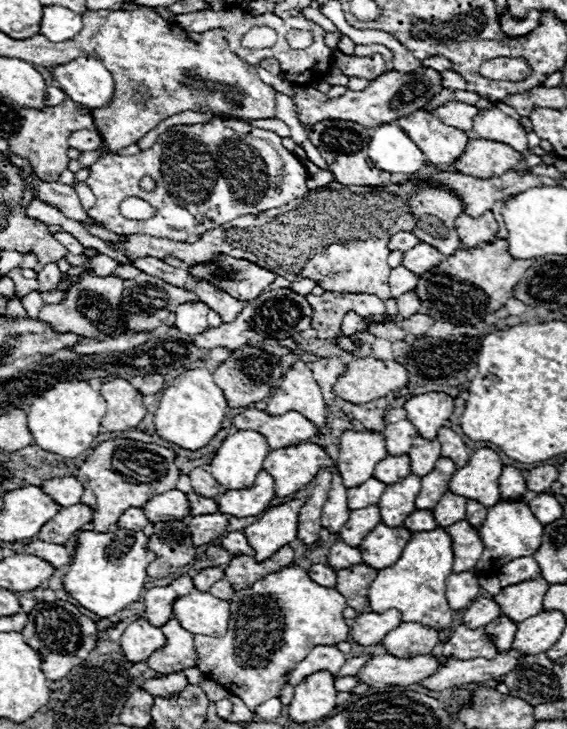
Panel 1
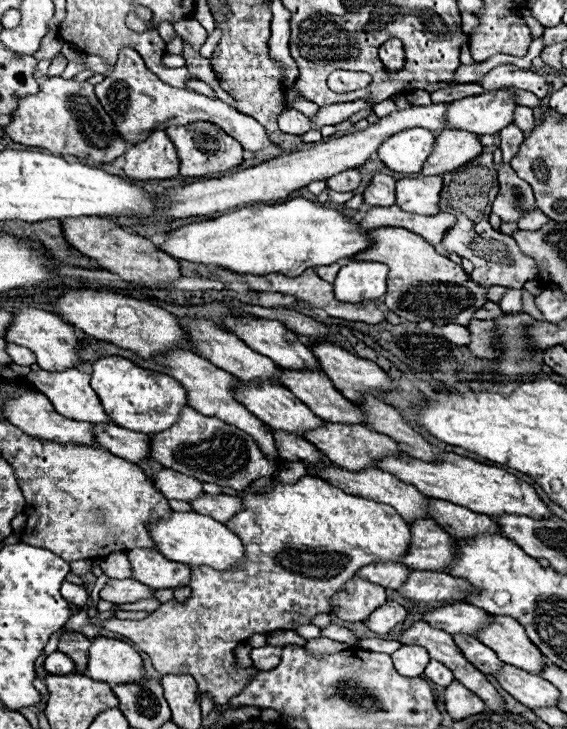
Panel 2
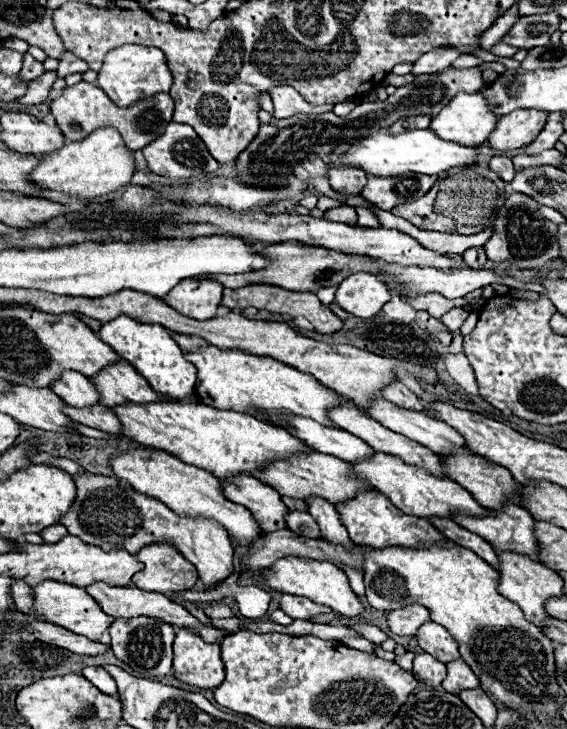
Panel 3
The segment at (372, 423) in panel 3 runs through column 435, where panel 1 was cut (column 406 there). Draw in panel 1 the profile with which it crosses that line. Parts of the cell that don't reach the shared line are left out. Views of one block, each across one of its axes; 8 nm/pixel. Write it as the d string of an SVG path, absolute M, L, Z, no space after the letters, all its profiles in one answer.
M408 454L402 456L386 456L376 464L374 478L378 478L384 484L394 484L410 474L410 458Z

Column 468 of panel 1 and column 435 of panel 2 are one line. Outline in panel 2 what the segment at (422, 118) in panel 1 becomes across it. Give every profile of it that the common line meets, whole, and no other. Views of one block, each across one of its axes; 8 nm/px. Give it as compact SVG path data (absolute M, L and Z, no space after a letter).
M426 128L402 130L380 144L378 160L394 172L414 174L428 158L428 152L432 152L434 140L436 136Z

